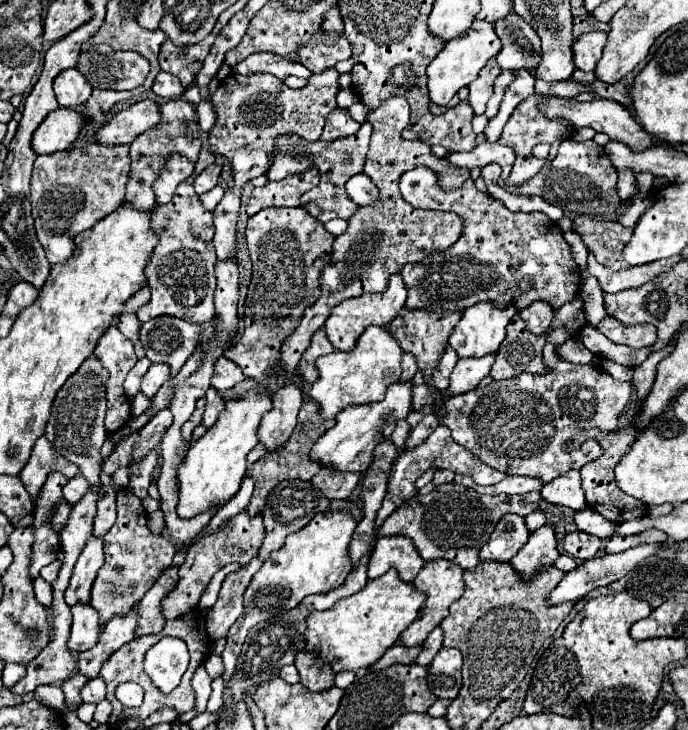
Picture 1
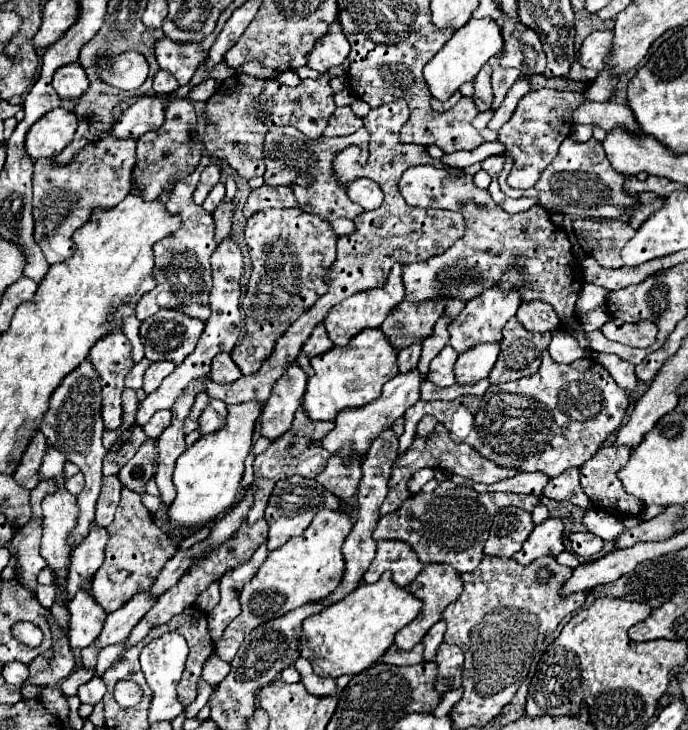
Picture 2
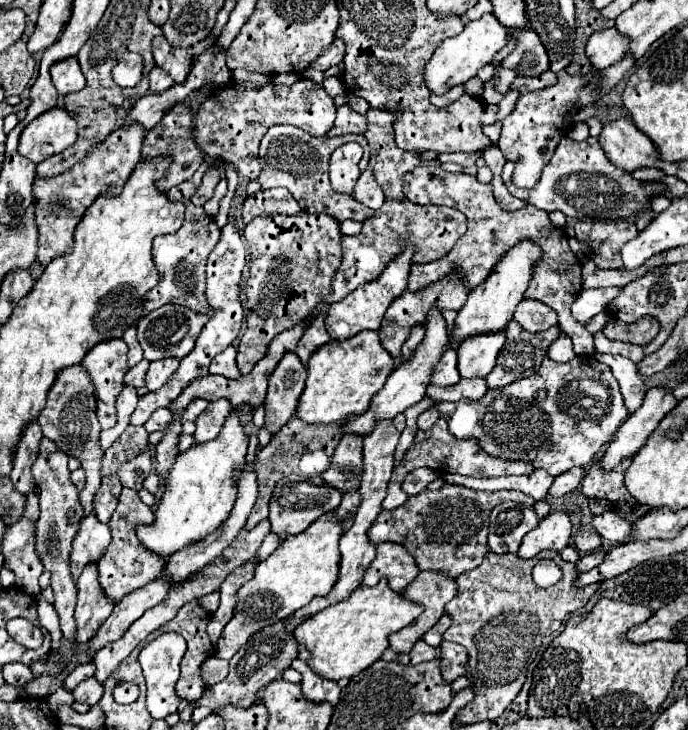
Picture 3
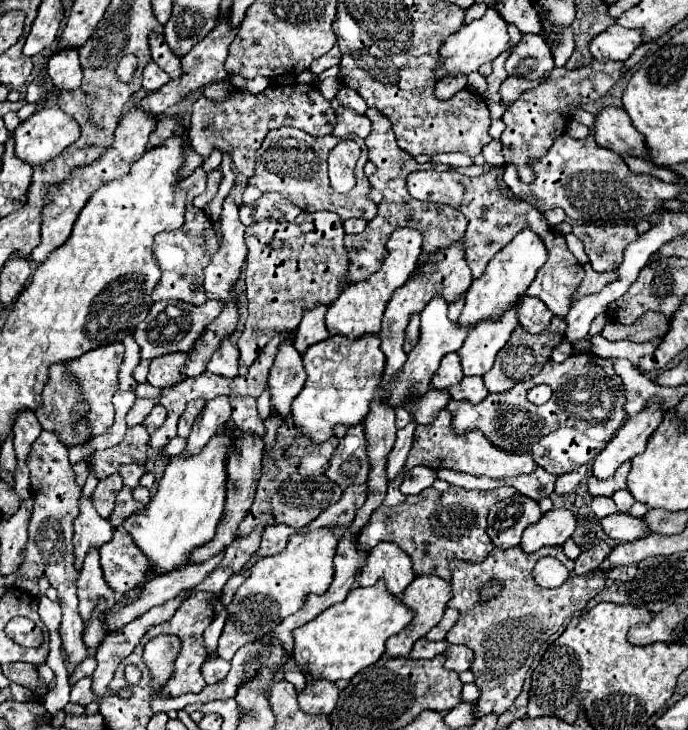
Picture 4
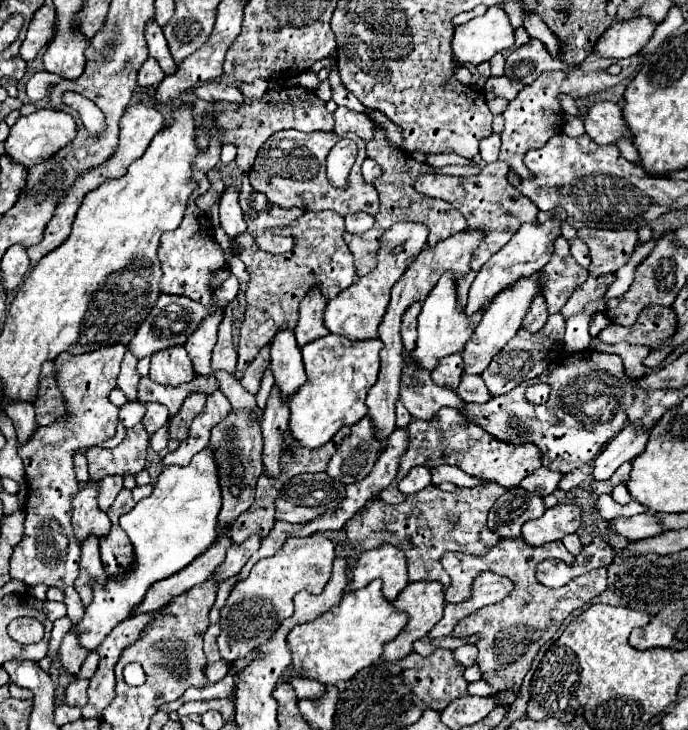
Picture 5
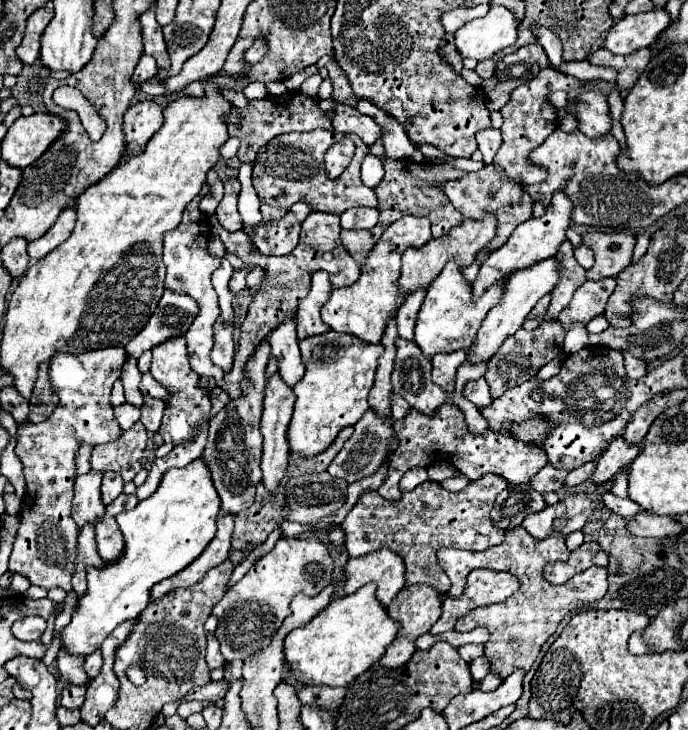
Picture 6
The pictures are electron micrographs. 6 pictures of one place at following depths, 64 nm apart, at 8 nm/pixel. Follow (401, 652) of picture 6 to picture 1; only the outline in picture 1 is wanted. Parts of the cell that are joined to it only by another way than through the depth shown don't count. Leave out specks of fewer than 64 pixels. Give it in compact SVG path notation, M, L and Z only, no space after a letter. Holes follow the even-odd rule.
M432 560L432 562L424 564L422 572L414 578L412 584L414 584L414 588L418 592L426 594L426 602L424 602L424 608L422 608L420 616L400 634L400 642L406 644L406 648L422 644L422 640L446 618L450 604L456 602L462 596L462 592L464 592L462 574L464 574L464 570L460 570L460 566L454 564L454 562L450 562L450 560Z

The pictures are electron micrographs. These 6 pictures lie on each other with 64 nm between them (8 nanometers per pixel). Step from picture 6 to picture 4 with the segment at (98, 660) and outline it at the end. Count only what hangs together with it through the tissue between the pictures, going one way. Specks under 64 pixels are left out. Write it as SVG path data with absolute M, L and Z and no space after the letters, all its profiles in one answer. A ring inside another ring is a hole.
M88 656L88 658L72 672L70 684L76 684L78 680L82 680L82 678L86 678L86 676L92 676L94 670L96 670L96 658L94 658L94 656Z

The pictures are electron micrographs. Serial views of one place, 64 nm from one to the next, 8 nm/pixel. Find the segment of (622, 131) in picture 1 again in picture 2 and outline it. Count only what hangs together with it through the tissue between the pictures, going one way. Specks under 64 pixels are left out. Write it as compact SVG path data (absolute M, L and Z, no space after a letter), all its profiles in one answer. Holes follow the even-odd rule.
M584 102L574 110L576 124L596 124L610 132L616 126L624 126L630 132L640 132L632 110L626 104L616 102Z

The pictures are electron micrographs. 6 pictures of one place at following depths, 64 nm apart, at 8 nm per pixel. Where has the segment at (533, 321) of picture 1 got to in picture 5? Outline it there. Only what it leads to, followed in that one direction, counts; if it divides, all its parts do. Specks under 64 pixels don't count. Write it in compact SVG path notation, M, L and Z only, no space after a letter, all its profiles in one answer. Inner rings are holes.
M536 296L524 322L522 322L522 328L528 330L528 332L538 332L544 324L546 324L546 318L548 318L548 312L546 312L546 300L542 296Z

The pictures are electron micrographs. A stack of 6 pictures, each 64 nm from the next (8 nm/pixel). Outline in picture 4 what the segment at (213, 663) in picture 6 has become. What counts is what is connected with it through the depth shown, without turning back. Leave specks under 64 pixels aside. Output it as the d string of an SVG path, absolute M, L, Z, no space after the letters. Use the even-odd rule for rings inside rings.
M222 610L204 631L204 641L210 656L217 656L218 639L220 638L226 622L226 612Z

